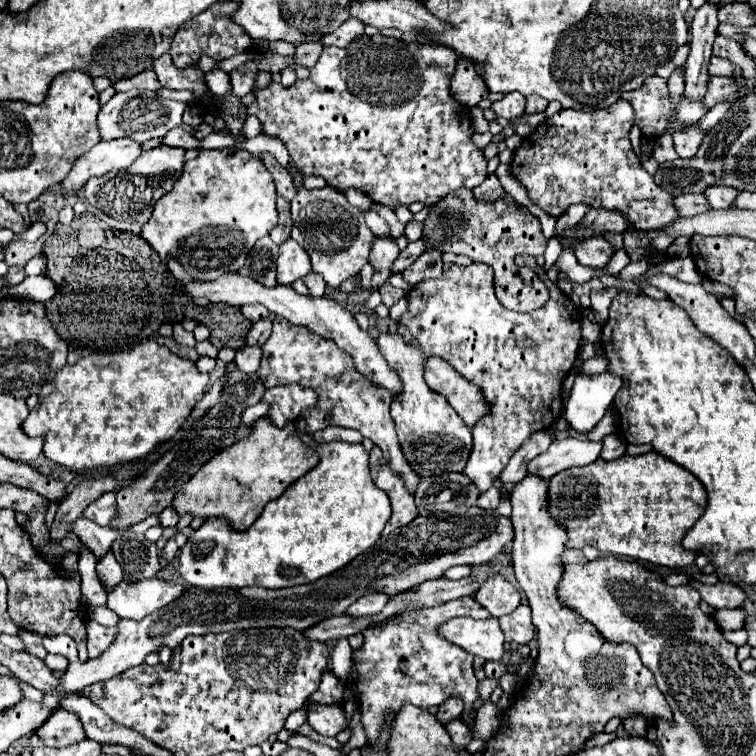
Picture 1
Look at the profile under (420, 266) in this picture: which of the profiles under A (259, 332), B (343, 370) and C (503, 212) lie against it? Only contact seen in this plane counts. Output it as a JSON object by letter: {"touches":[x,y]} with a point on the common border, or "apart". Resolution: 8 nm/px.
{"A":"apart","B":"apart","C":{"touches":[436,249]}}

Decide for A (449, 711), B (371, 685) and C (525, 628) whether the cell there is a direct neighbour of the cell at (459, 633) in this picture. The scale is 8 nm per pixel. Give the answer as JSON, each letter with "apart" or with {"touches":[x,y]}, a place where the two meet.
{"A":"apart","B":{"touches":[452,641]},"C":{"touches":[501,630]}}

